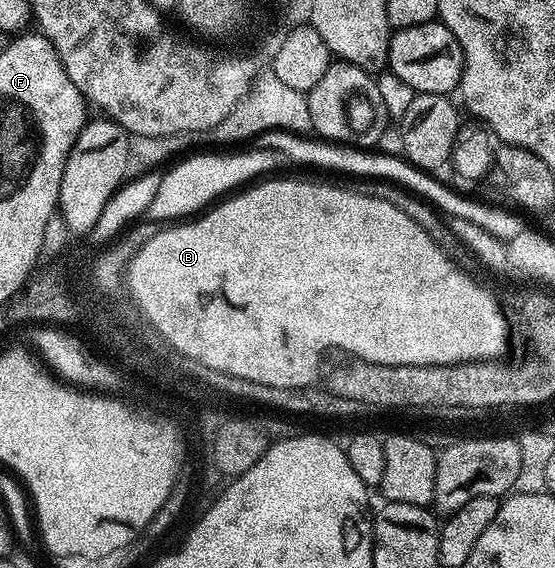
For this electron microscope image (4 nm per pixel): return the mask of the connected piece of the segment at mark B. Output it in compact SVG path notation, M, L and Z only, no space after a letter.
M274 178L271 182L264 181L268 180L259 181L257 184L251 185L241 192L235 193L233 196L211 205L205 213L195 217L193 220L186 220L181 224L170 224L162 228L158 235L153 236L152 240L148 240L148 242L144 244L142 249L139 250L139 254L135 256L130 264L128 285L134 302L137 303L139 307L150 306L150 318L154 318L154 322L158 322L158 326L162 326L162 330L166 330L166 334L170 334L170 338L174 338L174 342L178 342L178 346L182 346L182 350L190 350L190 354L194 354L194 358L202 358L202 362L210 362L210 366L222 367L222 370L231 373L232 376L240 376L246 380L258 378L258 382L274 382L274 386L278 386L280 389L313 387L316 382L314 377L318 374L318 353L320 353L321 350L328 349L329 346L339 346L340 349L354 354L350 356L353 356L355 359L364 362L379 362L385 366L457 366L463 362L489 362L491 360L501 359L502 345L505 344L506 338L502 335L502 306L498 303L497 296L494 295L488 287L481 286L472 275L465 274L465 272L445 254L447 251L443 249L441 245L435 243L432 237L428 236L427 232L424 232L424 228L420 228L420 224L416 224L416 220L404 216L404 212L400 212L400 208L396 208L394 203L385 202L384 200L373 198L367 194L356 194L353 189L347 187L345 190L342 186L325 186L322 182L301 182L298 178Z

